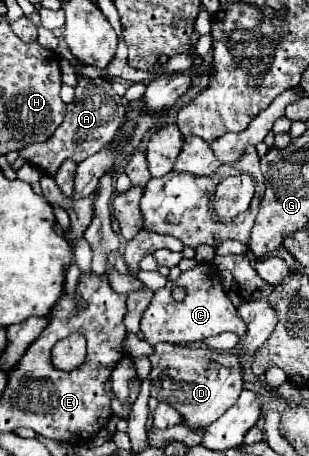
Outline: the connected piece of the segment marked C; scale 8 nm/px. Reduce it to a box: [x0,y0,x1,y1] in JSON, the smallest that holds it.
[140,264,246,346]

